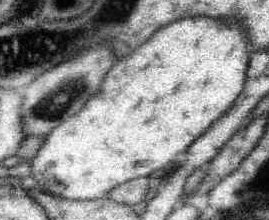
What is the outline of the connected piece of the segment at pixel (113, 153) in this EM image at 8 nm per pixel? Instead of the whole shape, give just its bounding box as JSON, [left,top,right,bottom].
[29,18,249,202]

